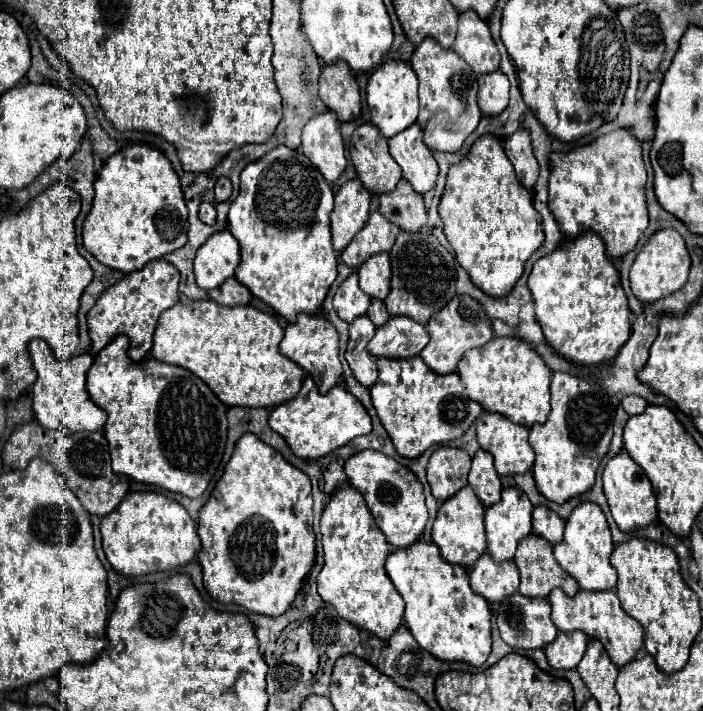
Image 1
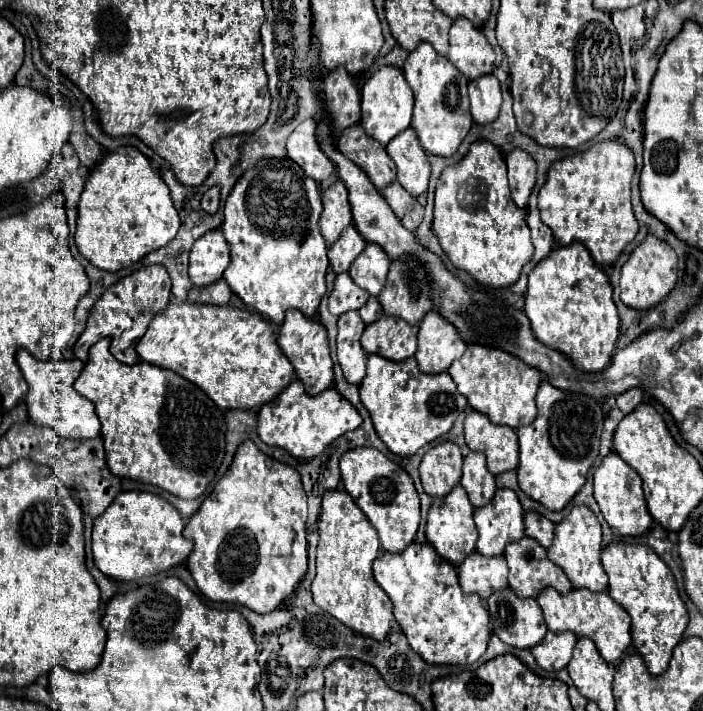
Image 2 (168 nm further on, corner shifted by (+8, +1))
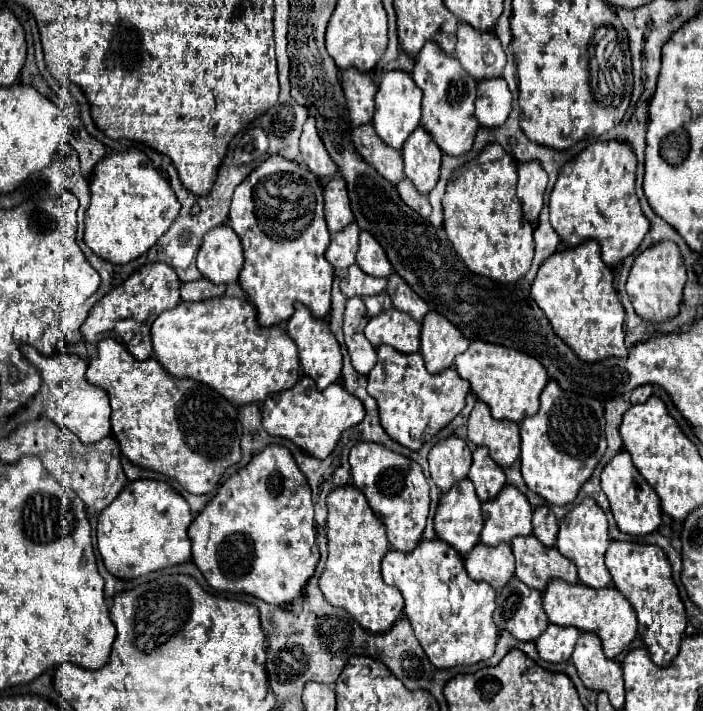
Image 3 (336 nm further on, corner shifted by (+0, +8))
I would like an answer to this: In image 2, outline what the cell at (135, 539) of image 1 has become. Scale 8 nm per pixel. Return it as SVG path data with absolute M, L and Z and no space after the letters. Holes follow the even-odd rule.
M123 491L111 507L95 519L93 559L101 573L115 581L135 581L187 561L193 543L183 537L183 519L179 511L155 493Z

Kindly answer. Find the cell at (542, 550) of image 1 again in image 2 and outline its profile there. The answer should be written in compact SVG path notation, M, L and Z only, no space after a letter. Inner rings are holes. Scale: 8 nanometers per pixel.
M531 537L509 543L505 547L505 559L509 565L509 587L519 597L535 599L545 587L553 587L561 595L571 591L571 583L563 569L551 563L545 547Z

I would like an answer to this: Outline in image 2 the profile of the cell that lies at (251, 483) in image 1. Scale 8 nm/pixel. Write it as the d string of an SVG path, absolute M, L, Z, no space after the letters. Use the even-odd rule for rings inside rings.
M247 439L237 447L229 471L217 481L215 489L205 497L203 505L185 525L183 535L193 539L193 551L187 559L199 591L211 601L239 603L255 613L275 611L297 587L307 573L307 495L299 473L263 451Z

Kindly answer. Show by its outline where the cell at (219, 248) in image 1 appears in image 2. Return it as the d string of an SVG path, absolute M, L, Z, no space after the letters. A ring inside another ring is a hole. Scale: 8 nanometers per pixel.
M221 229L203 235L189 253L189 277L193 285L211 285L223 277L229 265L229 245Z

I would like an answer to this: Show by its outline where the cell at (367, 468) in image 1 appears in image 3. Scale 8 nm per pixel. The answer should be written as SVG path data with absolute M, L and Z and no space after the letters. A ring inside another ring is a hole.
M359 442L349 452L353 484L365 494L375 516L385 524L387 538L395 550L411 552L423 536L429 514L429 484L417 462L391 452L375 442Z

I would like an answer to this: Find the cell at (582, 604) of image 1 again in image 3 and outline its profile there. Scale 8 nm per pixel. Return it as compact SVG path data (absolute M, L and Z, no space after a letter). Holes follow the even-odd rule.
M551 580L543 592L543 610L549 622L559 626L575 626L583 632L593 632L601 638L603 652L607 658L619 656L637 636L637 614L633 606L615 588L595 590L583 584L567 584L565 580Z

